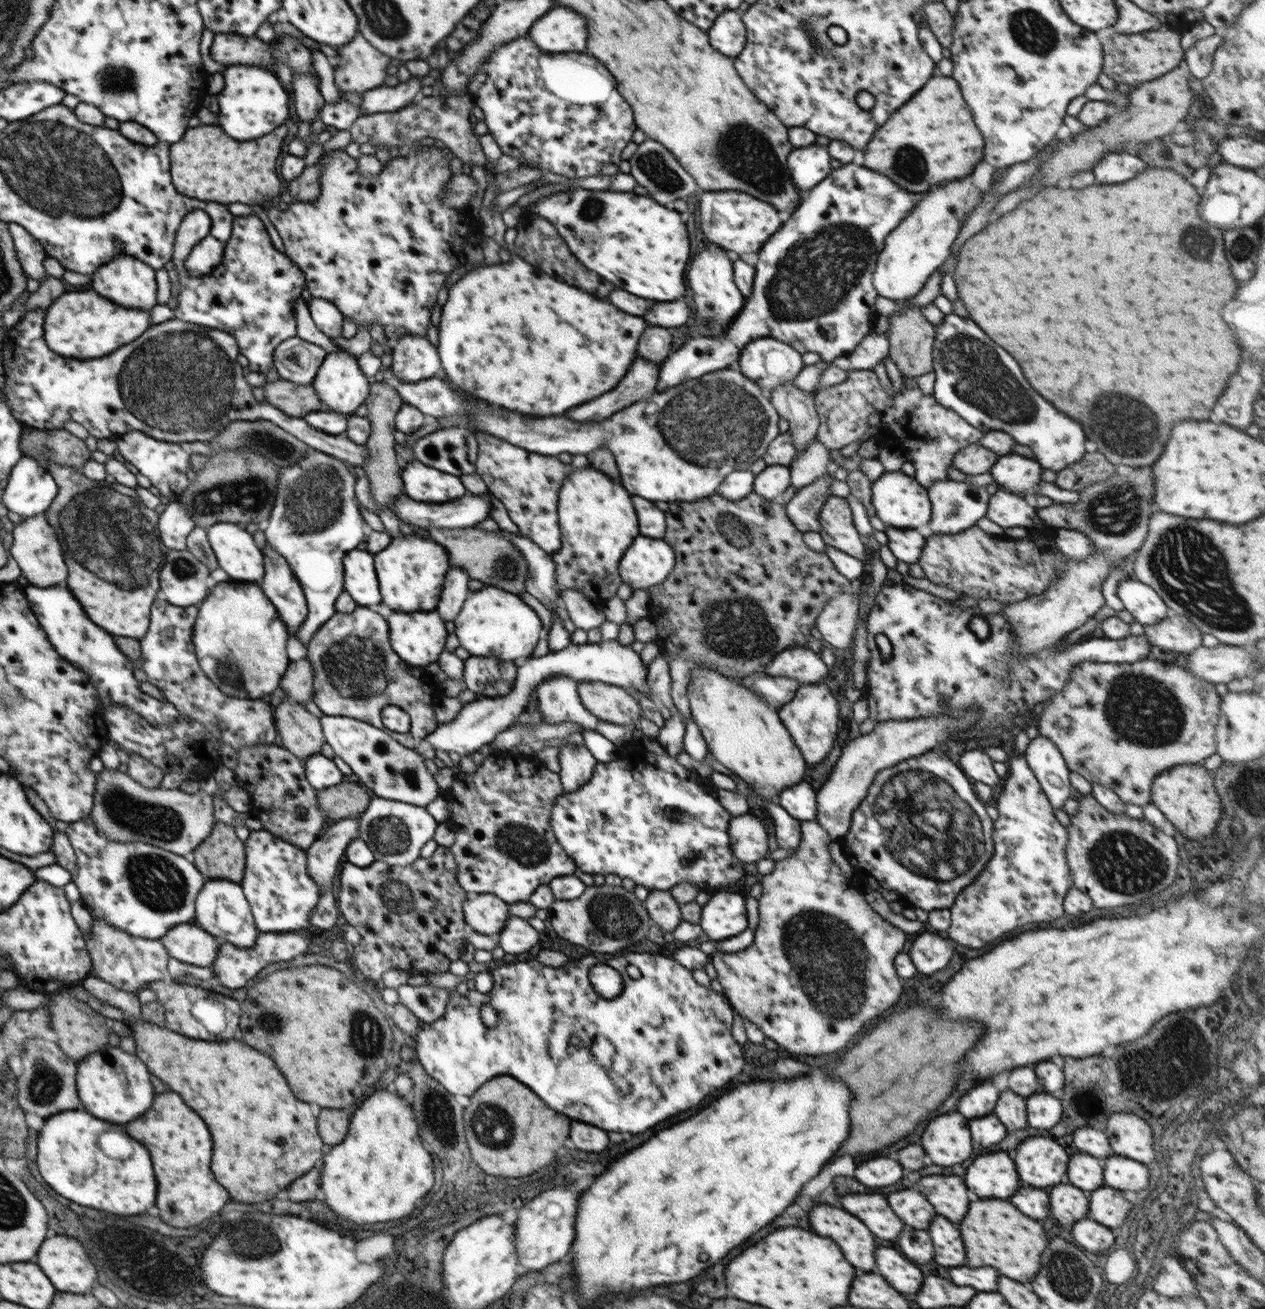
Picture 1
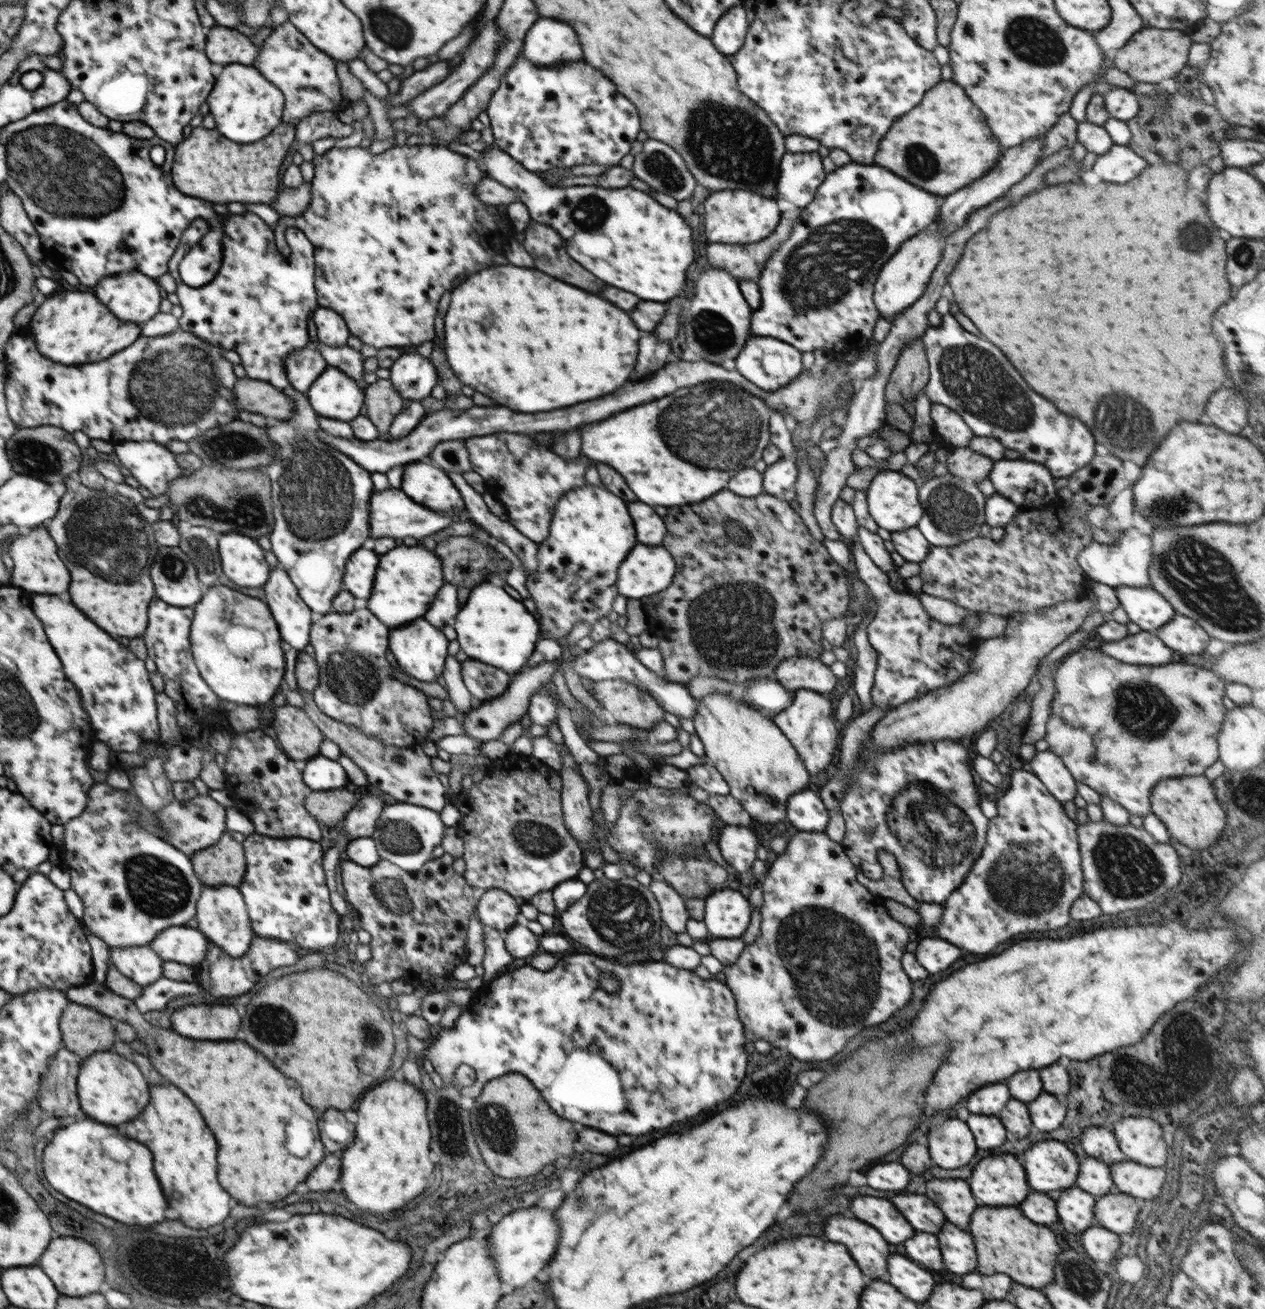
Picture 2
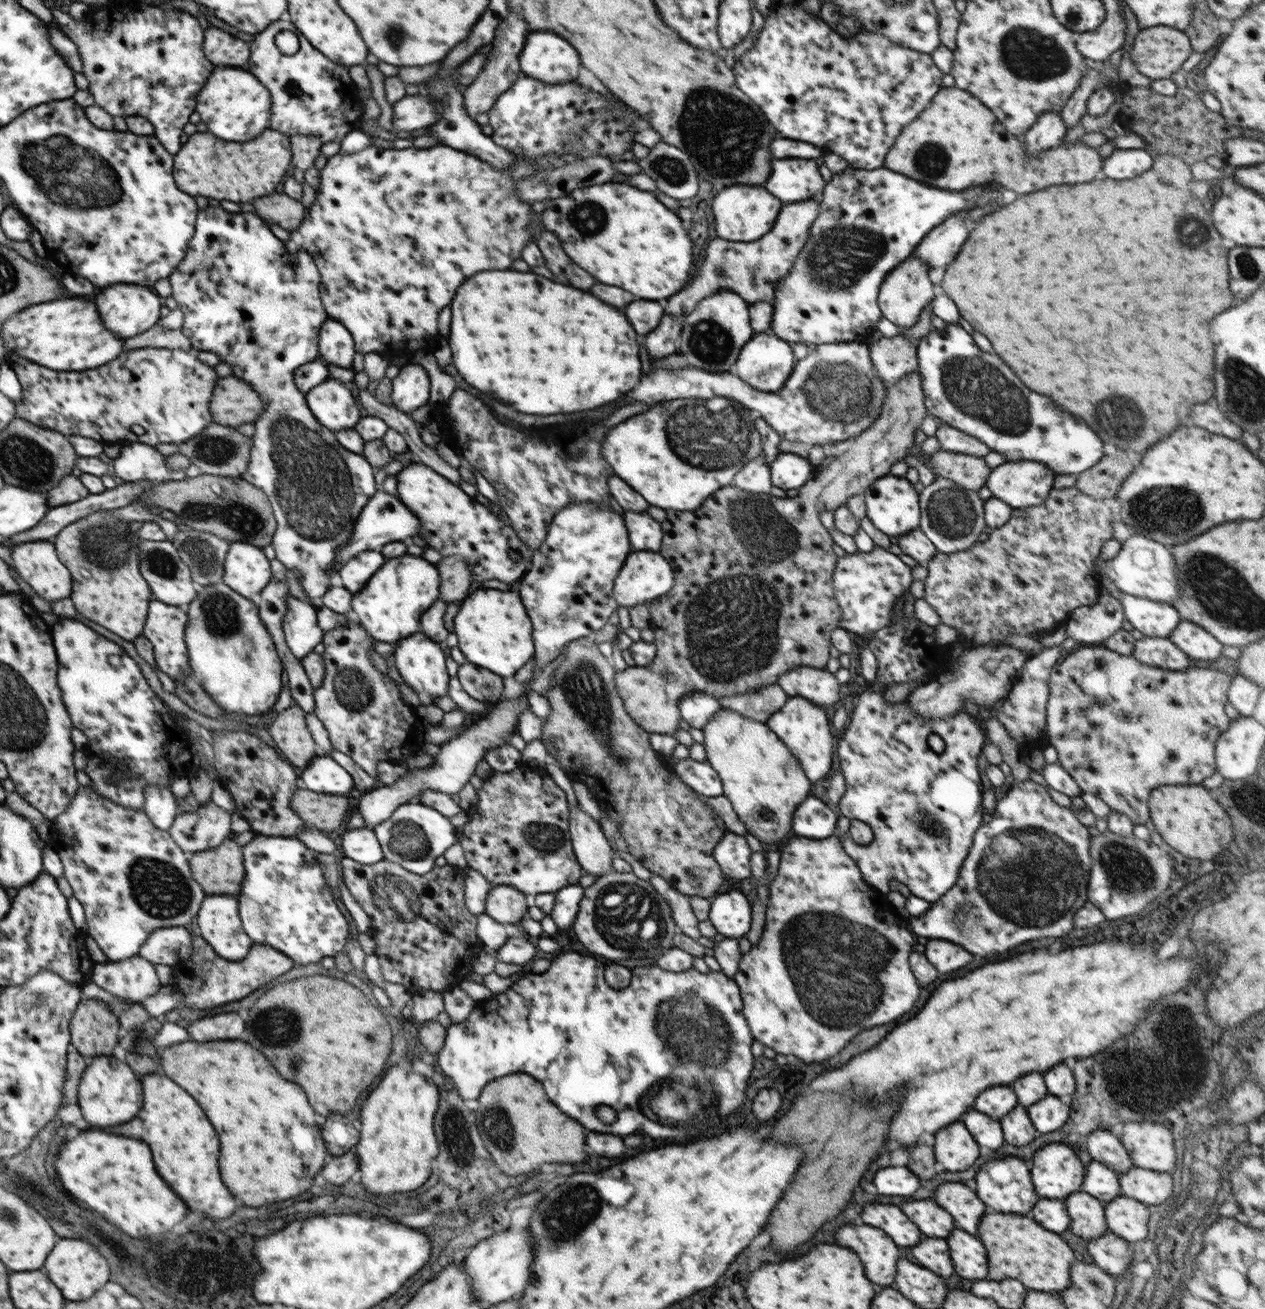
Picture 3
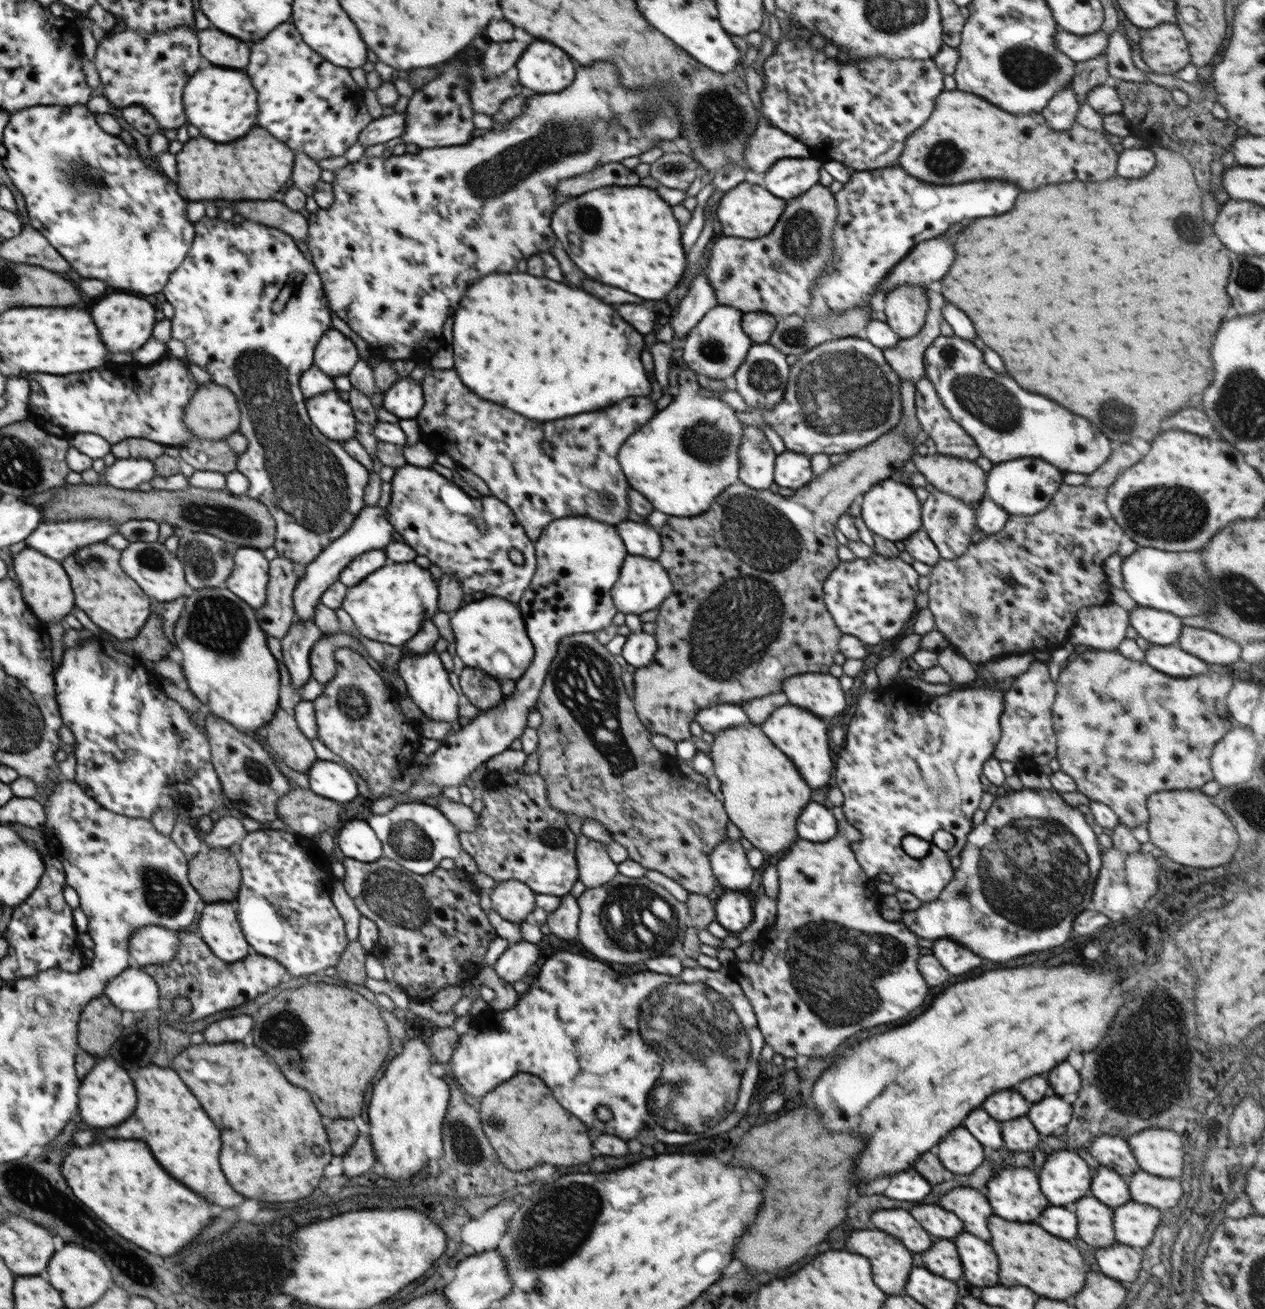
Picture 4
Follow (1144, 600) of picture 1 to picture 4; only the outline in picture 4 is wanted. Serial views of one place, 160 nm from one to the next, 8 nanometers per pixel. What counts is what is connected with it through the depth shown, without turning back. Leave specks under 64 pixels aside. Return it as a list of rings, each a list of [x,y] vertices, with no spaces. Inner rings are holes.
[[[1140,605],[1129,612],[1129,622],[1139,636],[1158,646],[1178,644],[1183,629],[1180,616]]]

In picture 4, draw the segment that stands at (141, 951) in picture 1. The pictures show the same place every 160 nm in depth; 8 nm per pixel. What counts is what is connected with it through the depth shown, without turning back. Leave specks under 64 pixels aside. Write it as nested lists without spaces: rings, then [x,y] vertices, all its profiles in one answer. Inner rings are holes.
[[[135,964],[108,982],[103,994],[122,1011],[156,1012],[160,1004],[160,992],[153,975]]]

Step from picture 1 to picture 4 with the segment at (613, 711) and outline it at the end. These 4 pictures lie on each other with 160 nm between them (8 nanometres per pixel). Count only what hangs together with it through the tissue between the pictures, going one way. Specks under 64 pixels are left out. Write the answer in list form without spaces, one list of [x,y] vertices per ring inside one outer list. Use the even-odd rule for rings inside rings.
[[[893,428],[883,434],[872,444],[851,450],[848,456],[838,464],[832,464],[822,475],[815,476],[808,484],[795,490],[793,496],[784,497],[772,493],[769,489],[756,490],[740,481],[732,483],[703,514],[692,517],[669,516],[668,521],[658,529],[661,538],[661,553],[657,561],[666,569],[673,584],[670,596],[659,606],[659,615],[655,620],[655,636],[658,651],[653,662],[647,667],[636,668],[633,674],[635,695],[632,698],[635,712],[644,728],[651,734],[662,734],[676,742],[691,739],[690,724],[696,719],[698,710],[716,706],[717,704],[735,704],[748,702],[753,698],[762,698],[768,694],[783,690],[783,682],[791,676],[804,673],[828,674],[834,662],[834,655],[839,652],[838,641],[843,632],[836,626],[830,611],[824,602],[823,584],[828,575],[841,563],[837,550],[839,543],[834,535],[834,528],[842,515],[849,513],[851,504],[856,496],[868,492],[877,482],[893,478],[901,470],[906,461],[914,454],[914,443],[906,435],[900,434]]]

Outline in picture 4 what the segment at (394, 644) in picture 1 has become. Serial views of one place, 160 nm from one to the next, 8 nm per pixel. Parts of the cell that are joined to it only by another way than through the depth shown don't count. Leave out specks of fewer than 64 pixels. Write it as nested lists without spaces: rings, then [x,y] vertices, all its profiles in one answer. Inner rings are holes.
[[[434,649],[424,654],[404,652],[398,665],[399,675],[406,683],[407,694],[424,713],[424,716],[427,719],[452,723],[452,725],[458,727],[460,717],[458,706],[463,699],[458,696],[458,692],[450,685],[450,681],[448,681],[449,671],[444,666],[440,655]]]

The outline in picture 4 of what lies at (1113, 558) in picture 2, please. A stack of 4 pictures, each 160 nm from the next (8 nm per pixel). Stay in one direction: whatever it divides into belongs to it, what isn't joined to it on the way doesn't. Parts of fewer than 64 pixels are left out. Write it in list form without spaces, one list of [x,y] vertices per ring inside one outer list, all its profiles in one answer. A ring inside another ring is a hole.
[[[1138,546],[1137,549],[1123,559],[1122,574],[1124,590],[1128,592],[1138,605],[1147,606],[1156,610],[1172,612],[1176,616],[1188,617],[1203,614],[1207,610],[1214,613],[1211,608],[1212,602],[1204,600],[1202,596],[1210,594],[1206,588],[1209,581],[1207,572],[1200,558],[1200,552],[1168,552]]]

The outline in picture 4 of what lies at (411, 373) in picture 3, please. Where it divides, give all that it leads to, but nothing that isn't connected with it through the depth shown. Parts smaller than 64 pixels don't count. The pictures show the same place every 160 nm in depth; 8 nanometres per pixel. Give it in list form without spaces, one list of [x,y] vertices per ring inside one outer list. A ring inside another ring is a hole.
[[[400,378],[383,395],[383,407],[399,419],[416,418],[424,406],[421,383],[411,378]]]

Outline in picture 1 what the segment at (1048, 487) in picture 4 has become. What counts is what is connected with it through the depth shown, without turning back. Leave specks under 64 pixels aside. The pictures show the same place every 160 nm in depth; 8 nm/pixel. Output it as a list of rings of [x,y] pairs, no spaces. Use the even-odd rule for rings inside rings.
[[[1017,453],[1001,456],[990,469],[995,482],[1024,498],[1032,507],[1039,497],[1038,483],[1043,468],[1039,462]]]

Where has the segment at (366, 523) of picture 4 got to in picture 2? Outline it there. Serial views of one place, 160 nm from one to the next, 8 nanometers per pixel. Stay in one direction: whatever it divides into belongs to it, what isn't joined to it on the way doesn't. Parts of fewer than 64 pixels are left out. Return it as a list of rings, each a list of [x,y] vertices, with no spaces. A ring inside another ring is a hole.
[[[389,487],[383,491],[375,491],[370,499],[369,508],[369,530],[370,539],[374,538],[416,538],[423,539],[426,536],[434,535],[444,531],[450,526],[453,518],[436,513],[426,507],[416,504],[401,489]]]

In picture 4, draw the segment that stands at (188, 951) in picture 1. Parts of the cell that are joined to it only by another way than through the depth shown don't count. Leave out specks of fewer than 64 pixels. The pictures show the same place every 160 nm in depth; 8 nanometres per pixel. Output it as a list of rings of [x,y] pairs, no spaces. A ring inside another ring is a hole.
[[[145,926],[135,930],[127,942],[133,964],[138,966],[168,962],[178,952],[176,931],[161,926]]]

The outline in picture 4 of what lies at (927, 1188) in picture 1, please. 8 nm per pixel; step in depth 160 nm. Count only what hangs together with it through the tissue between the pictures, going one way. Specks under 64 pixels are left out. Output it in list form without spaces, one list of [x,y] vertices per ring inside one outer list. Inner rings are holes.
[[[954,1188],[940,1200],[940,1206],[944,1206],[948,1212],[954,1212],[964,1222],[966,1232],[990,1242],[988,1218],[992,1216],[992,1208],[986,1196],[972,1188]]]

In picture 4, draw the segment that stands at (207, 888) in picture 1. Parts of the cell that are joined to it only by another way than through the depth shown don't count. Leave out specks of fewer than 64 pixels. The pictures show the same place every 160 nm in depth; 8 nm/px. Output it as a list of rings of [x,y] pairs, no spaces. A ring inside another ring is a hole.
[[[234,902],[206,903],[201,913],[198,922],[200,936],[220,960],[232,963],[252,952],[236,920]]]

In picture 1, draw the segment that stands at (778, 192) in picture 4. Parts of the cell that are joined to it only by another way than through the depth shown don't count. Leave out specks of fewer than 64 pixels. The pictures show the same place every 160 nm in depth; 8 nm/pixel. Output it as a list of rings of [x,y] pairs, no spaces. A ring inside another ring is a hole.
[[[811,144],[792,150],[788,156],[788,168],[791,179],[804,195],[813,186],[827,178],[833,170],[830,167],[832,157],[827,147]]]

